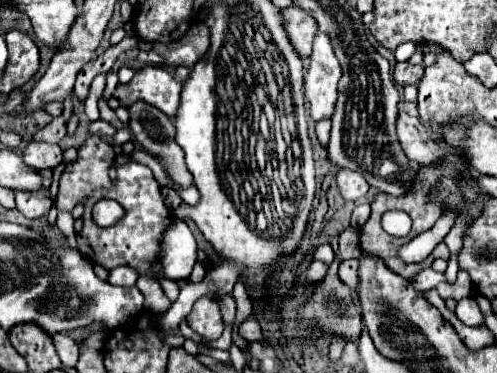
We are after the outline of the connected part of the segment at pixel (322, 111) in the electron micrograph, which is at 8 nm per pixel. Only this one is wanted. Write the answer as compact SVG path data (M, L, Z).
M319 30L313 40L311 64L305 76L305 98L309 102L309 114L315 122L333 116L339 78L341 66L331 48L331 40Z

